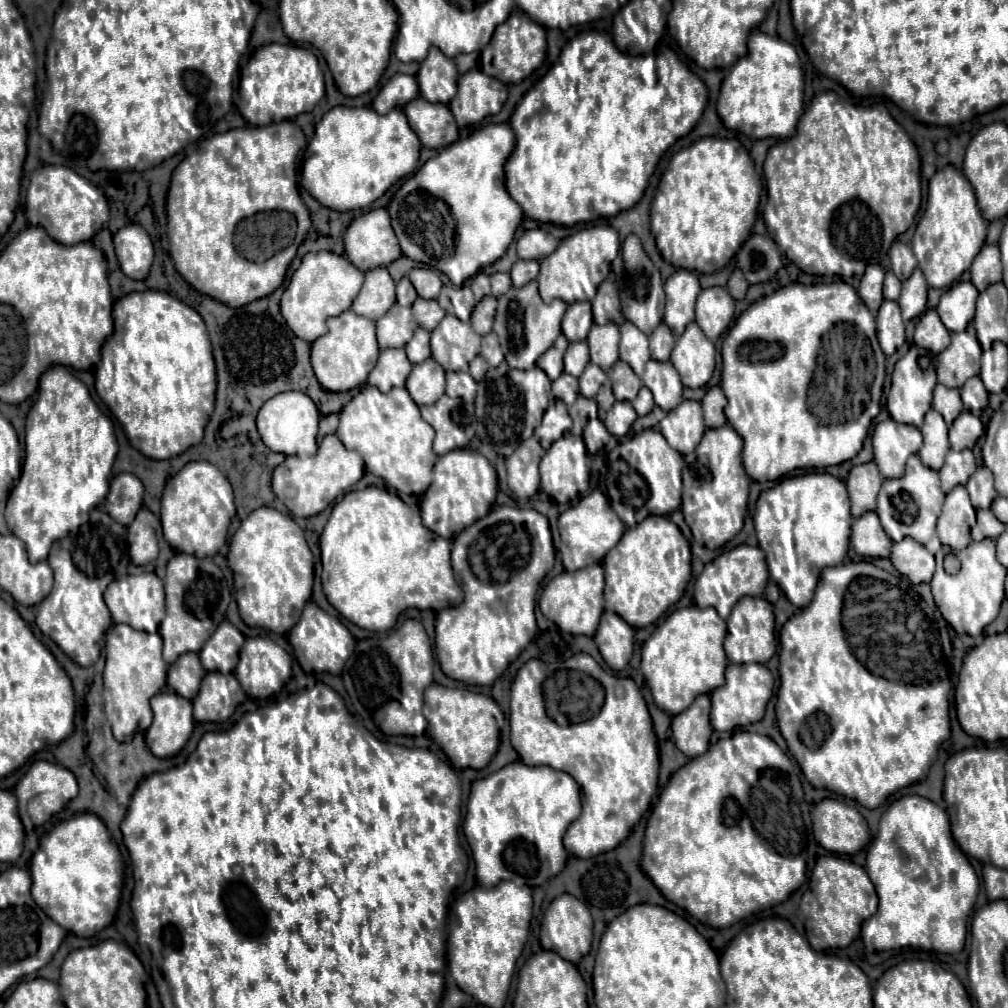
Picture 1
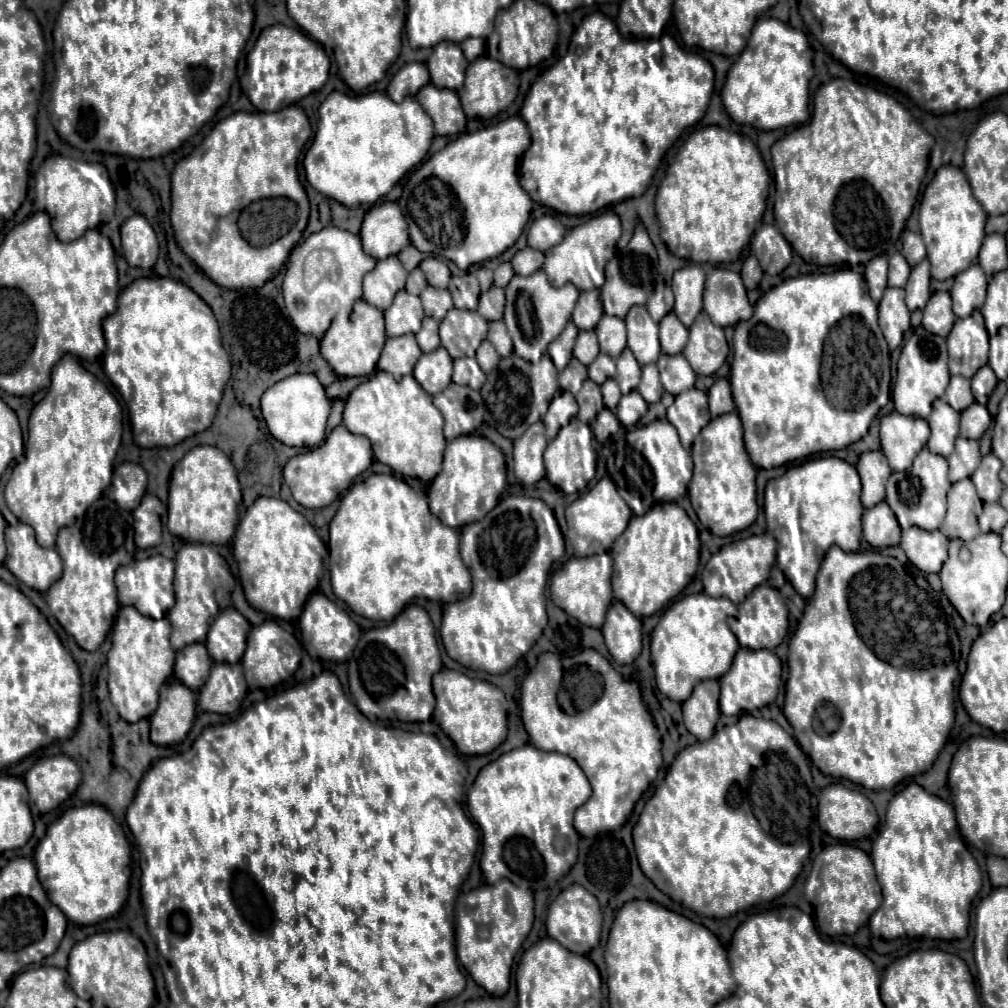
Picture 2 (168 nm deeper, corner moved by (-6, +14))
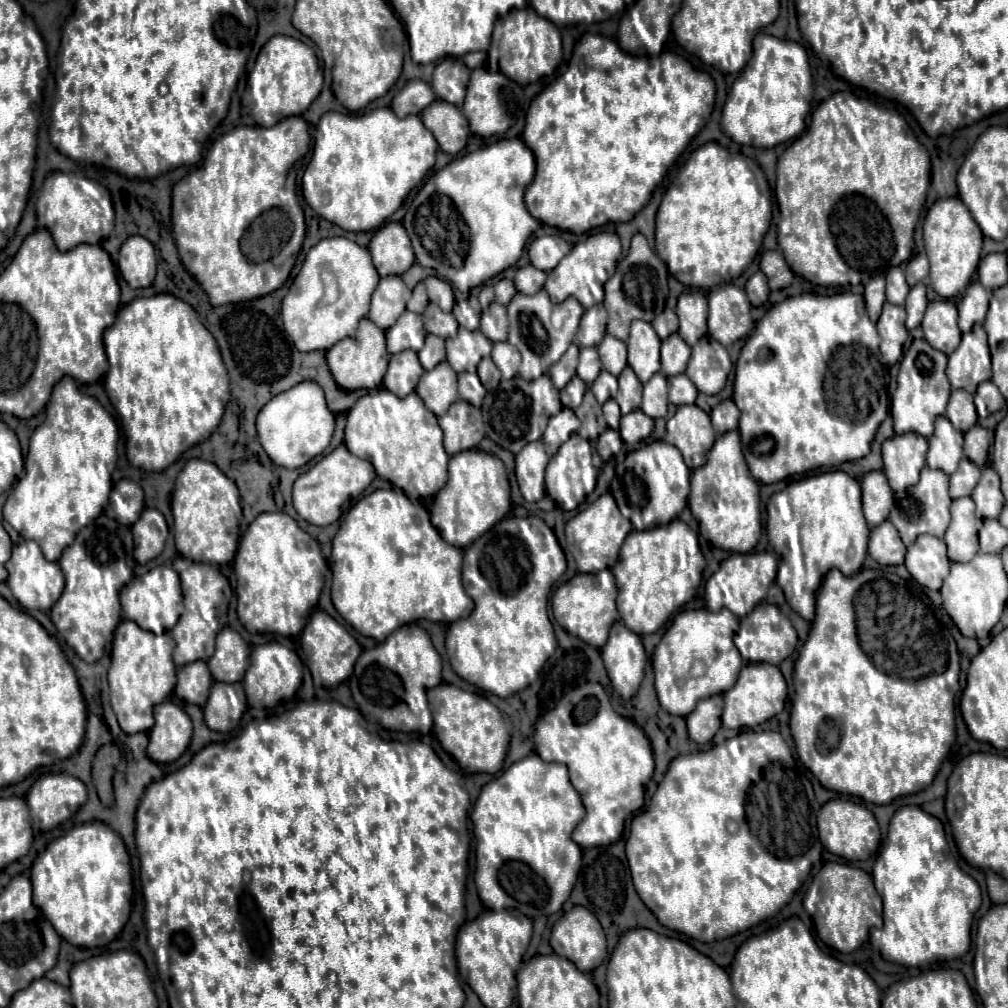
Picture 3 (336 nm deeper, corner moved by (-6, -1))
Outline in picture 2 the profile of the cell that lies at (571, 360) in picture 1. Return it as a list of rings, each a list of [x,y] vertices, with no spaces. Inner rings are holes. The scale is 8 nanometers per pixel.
[[[591,330],[591,332],[579,332],[577,342],[575,342],[573,356],[575,356],[581,364],[589,366],[589,364],[595,360],[597,354],[599,354],[599,342],[597,342],[595,332],[593,332],[593,330]]]

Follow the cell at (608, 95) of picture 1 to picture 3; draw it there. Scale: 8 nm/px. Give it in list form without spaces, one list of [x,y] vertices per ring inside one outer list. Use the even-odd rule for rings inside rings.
[[[585,33],[575,45],[567,73],[543,89],[527,111],[521,137],[537,163],[535,177],[525,191],[529,213],[545,225],[571,233],[585,233],[607,221],[631,221],[647,205],[653,189],[661,183],[679,153],[705,127],[713,111],[713,101],[715,83],[711,75],[697,71],[683,57],[679,59],[673,53],[635,57],[619,51],[617,41],[609,37]]]

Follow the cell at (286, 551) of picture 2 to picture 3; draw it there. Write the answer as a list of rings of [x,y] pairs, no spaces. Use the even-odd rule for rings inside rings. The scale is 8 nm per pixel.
[[[261,513],[241,537],[235,555],[235,575],[237,575],[237,615],[241,623],[251,633],[279,633],[295,637],[303,631],[309,615],[319,601],[325,580],[332,579],[330,566],[322,554],[319,543],[307,535],[295,519],[287,513]]]

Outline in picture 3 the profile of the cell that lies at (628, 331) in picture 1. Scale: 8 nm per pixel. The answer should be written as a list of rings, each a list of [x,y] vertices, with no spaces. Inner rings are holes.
[[[647,321],[631,323],[631,335],[627,339],[629,367],[635,371],[635,375],[641,383],[647,383],[647,379],[651,379],[651,375],[661,371],[659,345],[661,345],[661,339],[653,331],[651,323],[647,323]]]

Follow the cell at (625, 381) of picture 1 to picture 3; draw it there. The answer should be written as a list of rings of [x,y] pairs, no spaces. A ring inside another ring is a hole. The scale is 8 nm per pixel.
[[[625,367],[621,371],[621,375],[619,375],[619,393],[615,397],[615,401],[619,403],[623,415],[627,411],[639,409],[639,405],[641,405],[641,391],[643,391],[643,385],[639,383],[639,379],[631,371],[631,367]]]

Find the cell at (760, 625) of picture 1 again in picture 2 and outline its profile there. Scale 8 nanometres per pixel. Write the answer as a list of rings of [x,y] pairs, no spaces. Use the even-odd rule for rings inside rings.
[[[761,584],[759,588],[755,588],[755,592],[751,592],[751,596],[747,596],[747,600],[739,604],[739,616],[731,620],[731,630],[735,632],[743,648],[775,650],[789,632],[789,610],[781,594],[769,584]]]

